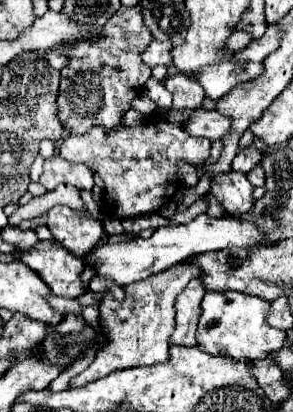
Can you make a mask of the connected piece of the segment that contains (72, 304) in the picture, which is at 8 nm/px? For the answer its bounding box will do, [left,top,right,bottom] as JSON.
[48,295,82,317]

